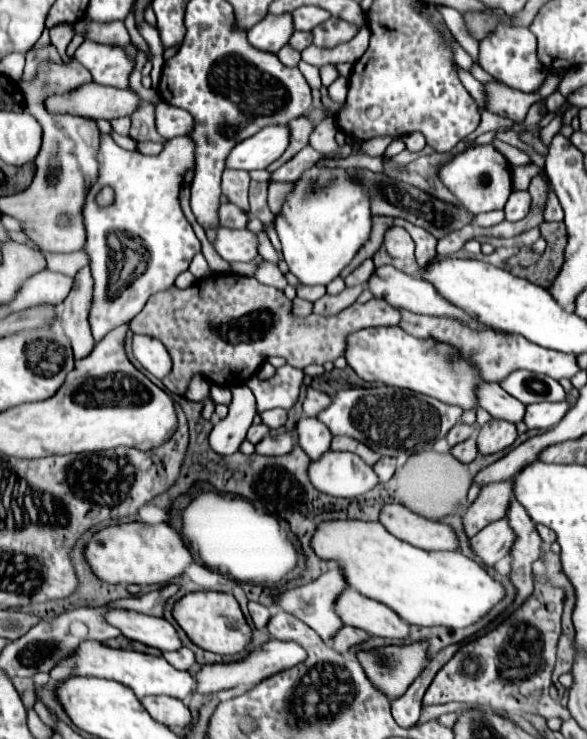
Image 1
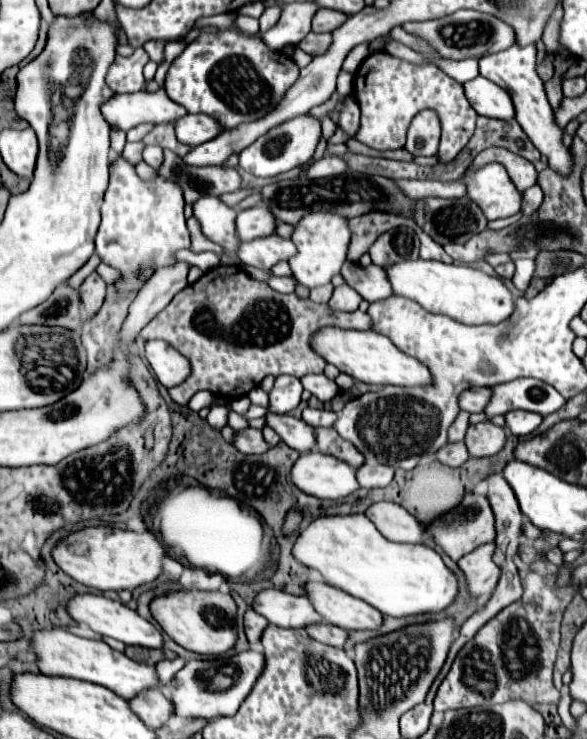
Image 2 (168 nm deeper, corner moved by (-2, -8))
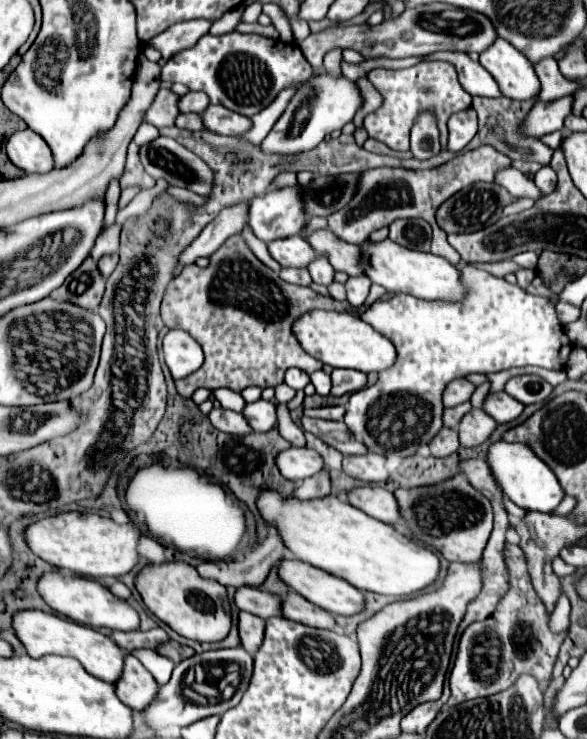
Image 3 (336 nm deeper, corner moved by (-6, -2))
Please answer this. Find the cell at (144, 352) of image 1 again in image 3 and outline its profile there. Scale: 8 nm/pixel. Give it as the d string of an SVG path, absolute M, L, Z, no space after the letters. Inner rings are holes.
M170 329L162 343L166 365L174 379L184 379L202 367L202 347L182 329Z

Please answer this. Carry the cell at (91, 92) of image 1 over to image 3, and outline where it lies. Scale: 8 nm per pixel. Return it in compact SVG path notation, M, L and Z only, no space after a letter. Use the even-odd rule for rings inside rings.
M190 91L188 95L180 97L178 101L178 107L182 113L202 113L206 107L210 105L208 101L208 95L206 93L200 93L200 91Z

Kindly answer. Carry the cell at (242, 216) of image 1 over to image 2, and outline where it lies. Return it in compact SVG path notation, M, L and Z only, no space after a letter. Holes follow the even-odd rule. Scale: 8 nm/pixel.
M250 207L240 211L236 217L236 235L240 241L252 241L256 237L272 235L276 221L272 213L264 207Z

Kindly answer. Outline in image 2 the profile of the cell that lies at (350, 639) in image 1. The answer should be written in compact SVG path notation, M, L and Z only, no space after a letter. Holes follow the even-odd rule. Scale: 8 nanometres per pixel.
M316 625L316 627L306 627L308 635L320 643L332 645L332 647L344 647L344 643L348 641L348 631L334 627L334 625Z

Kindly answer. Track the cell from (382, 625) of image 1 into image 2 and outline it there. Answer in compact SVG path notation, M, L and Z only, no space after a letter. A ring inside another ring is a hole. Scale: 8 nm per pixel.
M322 581L308 583L308 597L316 611L330 625L342 627L346 631L374 631L380 629L380 625L384 623L384 615L378 609L372 609L368 603Z

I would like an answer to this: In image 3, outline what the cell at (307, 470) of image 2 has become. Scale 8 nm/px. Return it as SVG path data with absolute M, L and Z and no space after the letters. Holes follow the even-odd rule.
M290 447L280 451L276 455L276 465L286 479L306 479L324 467L322 457L308 447Z

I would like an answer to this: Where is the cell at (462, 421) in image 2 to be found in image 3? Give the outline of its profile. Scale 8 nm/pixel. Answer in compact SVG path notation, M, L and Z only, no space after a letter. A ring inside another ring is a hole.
M470 401L466 403L460 403L452 409L444 409L444 427L450 427L450 429L456 429L460 419L470 411Z

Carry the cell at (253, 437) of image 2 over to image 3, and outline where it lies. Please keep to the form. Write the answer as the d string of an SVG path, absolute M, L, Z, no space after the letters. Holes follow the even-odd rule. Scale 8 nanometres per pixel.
M214 407L208 413L208 419L216 429L220 429L224 433L232 433L232 435L248 435L248 433L252 433L252 427L248 425L248 421L244 421L244 417L240 417L240 413L236 413L236 411Z

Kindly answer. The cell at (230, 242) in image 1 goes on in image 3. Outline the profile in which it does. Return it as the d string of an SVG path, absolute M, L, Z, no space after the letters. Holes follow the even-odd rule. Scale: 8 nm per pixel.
M294 235L288 239L280 239L280 241L272 241L268 243L270 255L282 265L282 267L298 267L298 269L306 269L312 259L316 257L314 249L308 245L308 241L302 235Z

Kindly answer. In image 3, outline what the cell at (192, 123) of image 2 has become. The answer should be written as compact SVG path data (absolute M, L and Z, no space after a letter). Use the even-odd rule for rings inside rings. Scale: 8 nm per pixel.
M208 105L208 109L202 113L202 121L206 129L218 135L240 135L252 129L252 121L248 117L232 113L222 105Z

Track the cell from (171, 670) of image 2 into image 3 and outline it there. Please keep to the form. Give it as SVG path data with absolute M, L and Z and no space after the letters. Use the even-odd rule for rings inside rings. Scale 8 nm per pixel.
M134 649L130 653L152 673L152 677L158 681L158 685L168 683L172 669L174 669L174 663L168 657L162 657L154 649Z

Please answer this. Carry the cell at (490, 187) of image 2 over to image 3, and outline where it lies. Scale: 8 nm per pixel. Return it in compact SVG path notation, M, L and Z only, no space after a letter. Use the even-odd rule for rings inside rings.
M508 167L508 169L500 171L494 181L496 181L498 185L506 187L514 197L530 197L530 199L534 199L534 201L542 197L542 193L540 193L540 189L536 189L534 181L532 181L532 179L526 179L518 169Z

